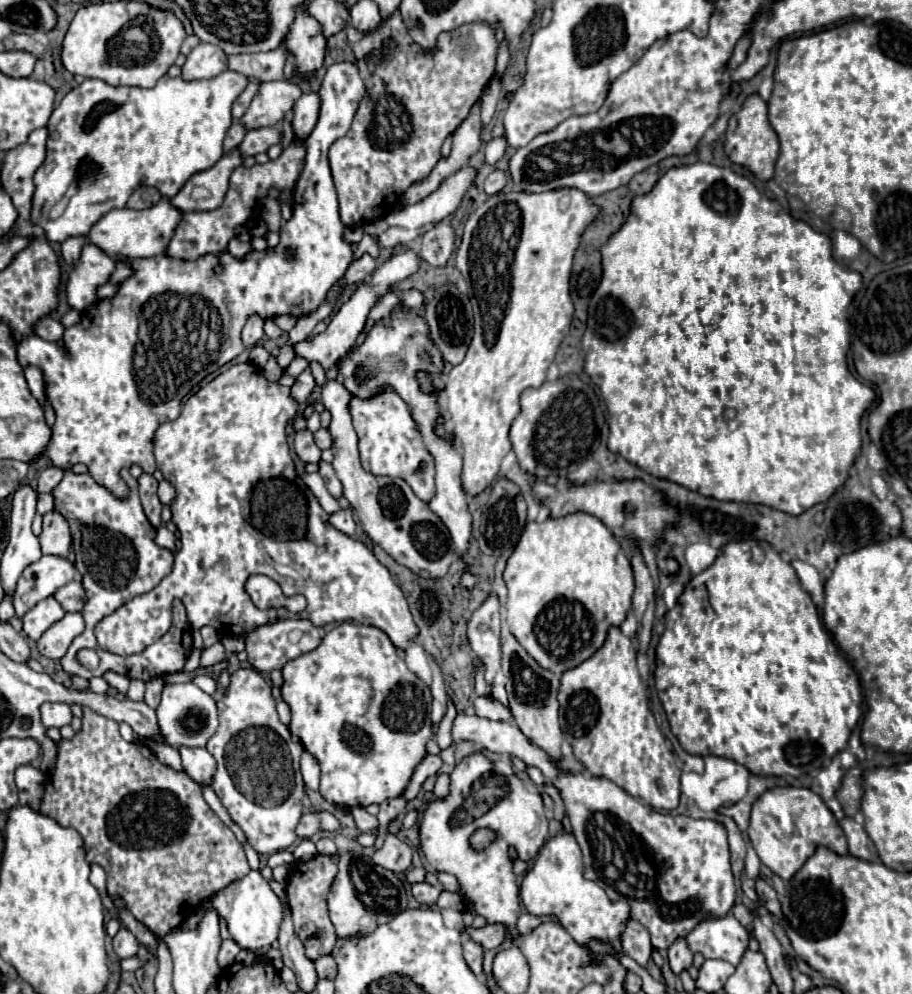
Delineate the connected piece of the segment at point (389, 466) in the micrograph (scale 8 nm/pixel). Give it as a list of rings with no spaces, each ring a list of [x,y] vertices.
[[[385,391],[383,395],[377,395],[373,399],[357,399],[351,401],[351,417],[353,427],[359,437],[359,453],[361,453],[361,465],[367,473],[373,475],[389,475],[389,477],[401,477],[407,481],[407,485],[415,491],[415,495],[423,501],[429,501],[435,495],[435,469],[433,469],[433,457],[425,449],[421,433],[417,431],[409,407],[403,403],[399,395],[393,391]]]

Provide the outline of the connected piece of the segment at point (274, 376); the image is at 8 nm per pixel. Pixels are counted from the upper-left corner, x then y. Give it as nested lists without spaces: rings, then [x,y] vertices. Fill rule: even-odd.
[[[273,355],[270,356],[262,371],[265,378],[271,382],[277,382],[283,374],[283,369],[279,367],[276,357]]]

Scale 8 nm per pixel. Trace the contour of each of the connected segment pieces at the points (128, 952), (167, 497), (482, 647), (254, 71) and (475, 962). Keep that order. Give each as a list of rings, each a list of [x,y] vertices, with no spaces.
[[[119,929],[119,933],[113,937],[113,951],[119,959],[135,957],[139,951],[139,941],[129,929]]]
[[[163,479],[163,481],[159,483],[159,495],[161,495],[161,499],[163,499],[163,505],[169,505],[169,503],[175,501],[175,487]]]
[[[489,593],[487,599],[481,603],[481,607],[469,619],[467,639],[473,651],[473,657],[483,665],[485,683],[491,687],[495,681],[495,675],[501,671],[501,613],[499,613],[499,597],[495,593]]]
[[[277,47],[267,53],[251,53],[251,55],[229,55],[227,69],[243,73],[247,77],[259,81],[279,81],[283,79],[283,65],[287,59],[285,47]]]
[[[471,939],[463,941],[463,957],[465,957],[469,969],[475,975],[483,973],[483,967],[481,967],[481,963],[483,963],[483,949],[475,941],[471,941]]]

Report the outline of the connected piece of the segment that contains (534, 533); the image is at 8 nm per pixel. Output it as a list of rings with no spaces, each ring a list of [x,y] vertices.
[[[573,513],[559,519],[549,517],[543,523],[527,523],[515,551],[507,559],[503,579],[509,589],[505,619],[511,633],[543,669],[549,669],[555,675],[589,659],[603,645],[607,629],[611,625],[621,625],[631,607],[633,569],[629,555],[623,553],[613,531],[605,527],[601,519],[587,513]]]

